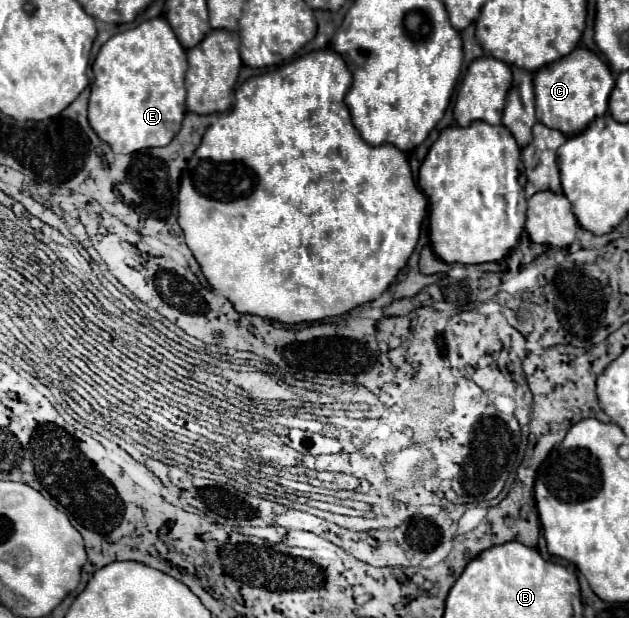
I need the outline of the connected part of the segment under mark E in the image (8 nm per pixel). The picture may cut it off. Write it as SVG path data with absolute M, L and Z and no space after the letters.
M158 16L130 28L126 32L114 34L98 52L92 72L92 94L88 102L88 120L92 130L110 144L110 148L118 154L132 154L144 148L166 146L180 130L182 118L186 114L186 90L184 90L184 74L188 68L187 51L180 46L178 38L172 34L168 22Z

